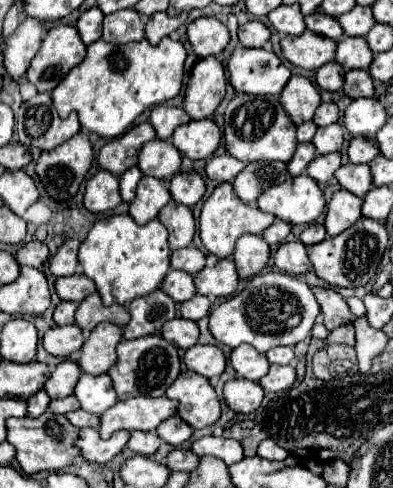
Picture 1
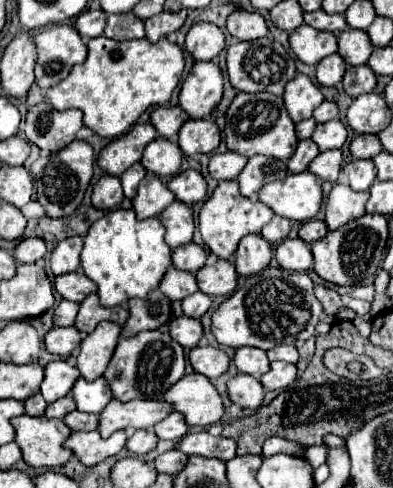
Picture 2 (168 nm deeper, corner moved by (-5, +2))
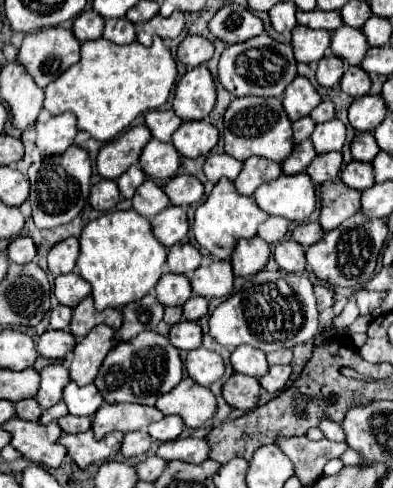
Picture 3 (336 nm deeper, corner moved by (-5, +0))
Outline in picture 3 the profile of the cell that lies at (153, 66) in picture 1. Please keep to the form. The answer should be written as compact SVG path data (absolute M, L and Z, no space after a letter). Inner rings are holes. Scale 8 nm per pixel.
M154 36L148 48L140 42L118 46L104 38L90 40L82 44L80 62L46 86L44 108L54 116L72 112L78 118L78 130L92 134L100 142L108 142L126 130L140 112L162 106L168 100L174 80L176 62L158 36Z

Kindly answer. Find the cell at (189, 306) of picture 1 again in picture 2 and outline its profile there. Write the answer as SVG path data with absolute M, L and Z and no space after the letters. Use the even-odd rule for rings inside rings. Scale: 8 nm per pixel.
M194 292L192 296L182 300L182 310L190 318L200 318L202 314L208 312L210 306L212 306L212 298L206 296L204 292Z

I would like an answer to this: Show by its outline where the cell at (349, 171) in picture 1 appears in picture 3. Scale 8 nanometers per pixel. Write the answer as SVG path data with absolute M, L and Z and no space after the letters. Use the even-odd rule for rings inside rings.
M352 160L350 164L346 164L346 168L342 170L342 182L354 190L366 190L375 184L374 171L371 163L358 162Z

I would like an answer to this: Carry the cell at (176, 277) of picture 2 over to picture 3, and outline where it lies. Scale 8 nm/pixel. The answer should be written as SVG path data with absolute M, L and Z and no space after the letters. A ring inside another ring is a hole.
M164 274L156 284L156 298L164 306L182 306L184 302L166 302L166 300L188 300L192 296L190 280L180 274Z

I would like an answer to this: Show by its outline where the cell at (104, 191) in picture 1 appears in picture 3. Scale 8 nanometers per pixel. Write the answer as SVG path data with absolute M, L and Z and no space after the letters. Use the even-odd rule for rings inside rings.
M100 180L98 184L94 184L90 188L90 206L94 210L100 210L100 212L106 212L110 208L114 208L120 200L120 192L118 192L118 186L116 182L110 182L110 180Z

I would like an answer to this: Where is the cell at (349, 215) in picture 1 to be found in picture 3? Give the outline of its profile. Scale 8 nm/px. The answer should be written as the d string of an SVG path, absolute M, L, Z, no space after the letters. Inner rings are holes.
M340 180L324 182L320 188L320 226L328 232L360 212L360 192Z

